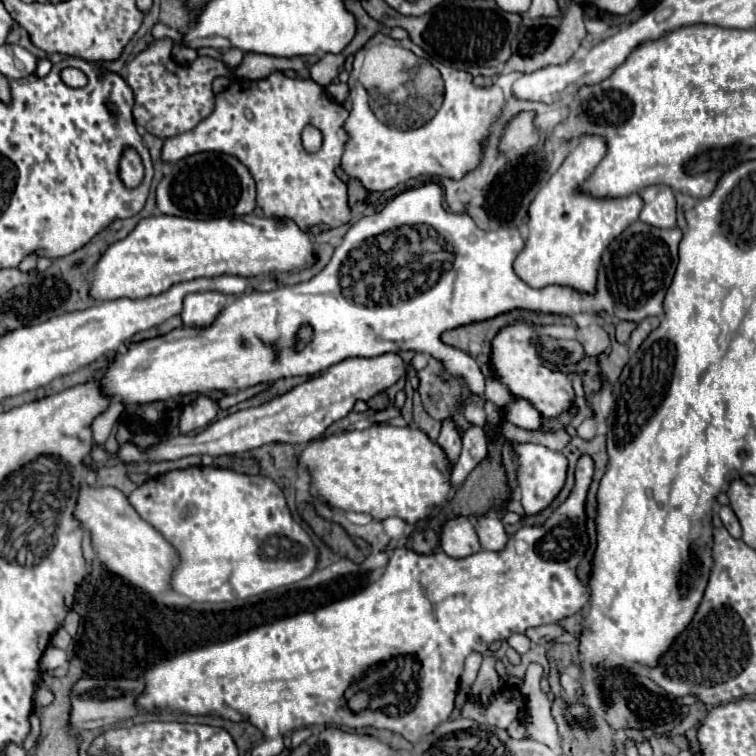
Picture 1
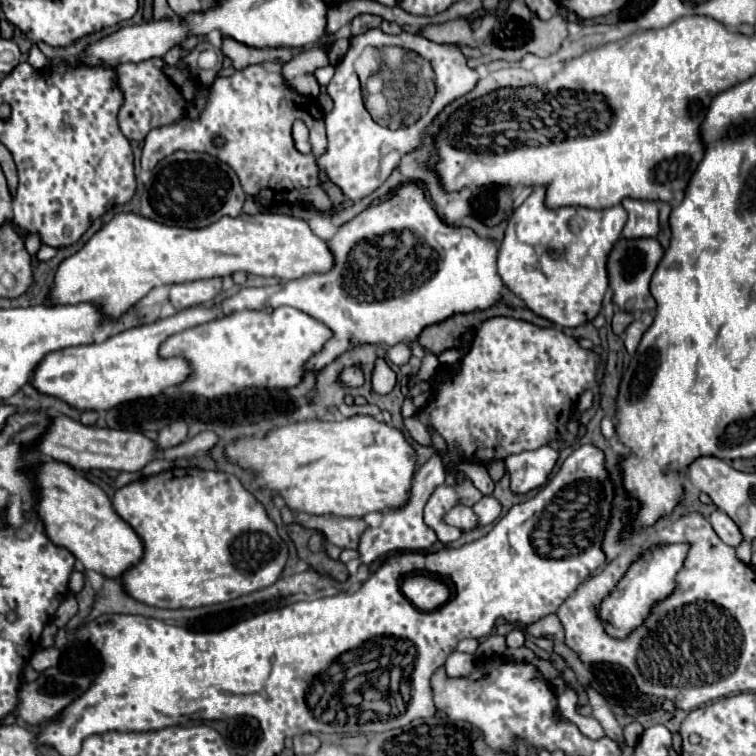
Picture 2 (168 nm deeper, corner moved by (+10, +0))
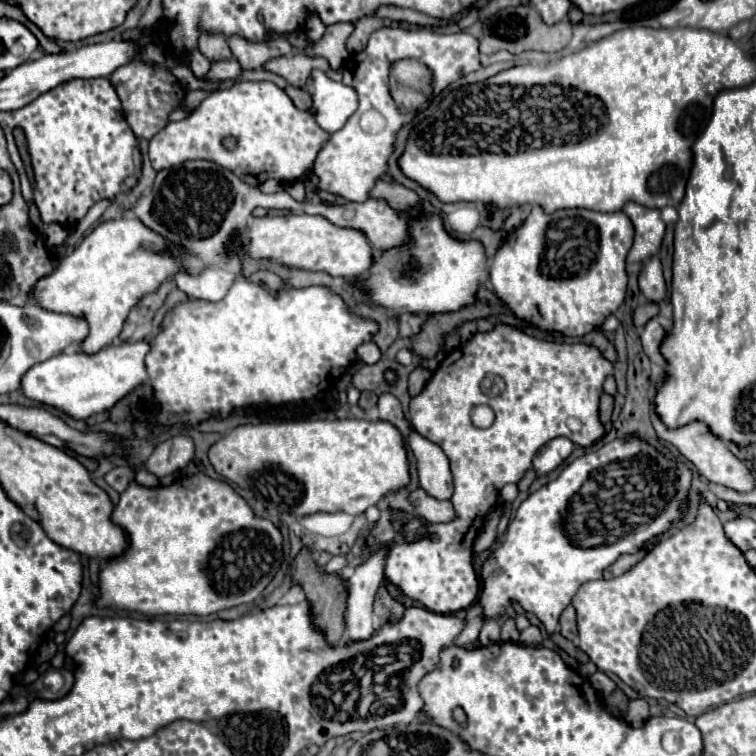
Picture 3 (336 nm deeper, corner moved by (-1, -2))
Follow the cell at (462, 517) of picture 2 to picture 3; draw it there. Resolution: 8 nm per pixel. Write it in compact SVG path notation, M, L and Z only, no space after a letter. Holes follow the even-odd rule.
M422 489L414 491L410 495L414 507L416 507L416 513L422 515L428 523L450 523L452 519L456 519L456 513L454 513L454 507L450 501L438 501L430 495L426 495Z

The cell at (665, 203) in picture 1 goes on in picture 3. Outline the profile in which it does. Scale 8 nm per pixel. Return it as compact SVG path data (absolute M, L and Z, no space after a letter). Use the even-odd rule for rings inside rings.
M626 203L624 213L634 223L634 245L628 253L628 263L642 263L658 253L666 223L662 221L658 209L642 207L638 203Z

